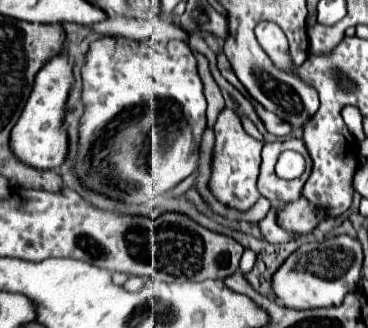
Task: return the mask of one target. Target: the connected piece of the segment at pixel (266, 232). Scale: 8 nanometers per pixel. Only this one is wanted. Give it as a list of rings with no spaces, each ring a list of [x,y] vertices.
[[[272,206],[270,212],[266,214],[266,218],[258,222],[258,226],[260,226],[262,238],[264,238],[266,242],[272,242],[272,244],[286,244],[286,242],[294,240],[298,234],[284,230],[284,228],[278,224],[276,214],[278,214],[278,206]]]

